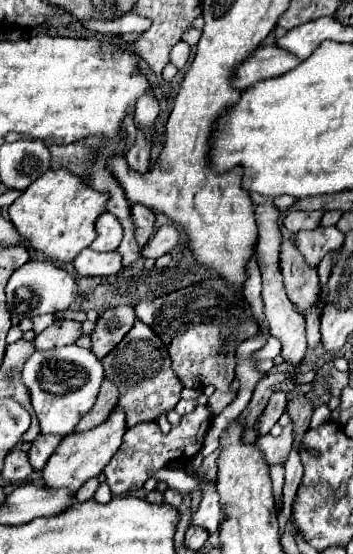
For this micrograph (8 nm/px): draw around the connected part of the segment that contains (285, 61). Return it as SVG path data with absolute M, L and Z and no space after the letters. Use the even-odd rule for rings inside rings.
M277 44L275 46L261 46L255 50L255 54L251 58L247 58L237 68L233 84L239 90L247 90L261 80L283 76L285 72L293 70L299 64L301 64L301 60L295 54L279 48Z

